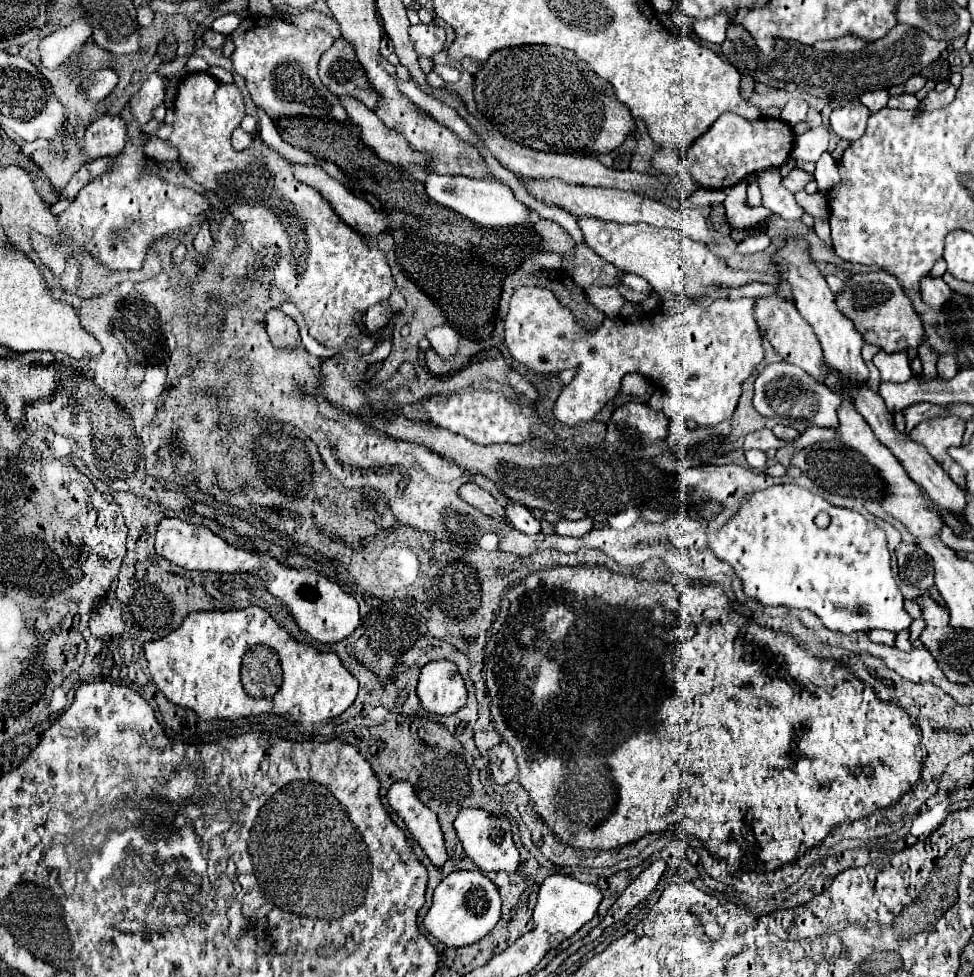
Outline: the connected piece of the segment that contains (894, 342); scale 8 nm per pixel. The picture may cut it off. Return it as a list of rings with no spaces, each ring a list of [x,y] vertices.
[[[868,270],[858,272],[850,280],[844,282],[842,292],[836,294],[836,308],[854,322],[856,332],[870,344],[882,348],[884,352],[896,352],[896,350],[908,350],[918,348],[924,340],[924,326],[916,310],[912,308],[910,298],[900,288],[898,280],[884,272],[884,270]]]

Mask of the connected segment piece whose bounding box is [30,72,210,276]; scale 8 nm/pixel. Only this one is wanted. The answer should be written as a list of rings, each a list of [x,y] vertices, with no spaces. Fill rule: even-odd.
[[[158,72],[148,74],[140,90],[130,98],[130,108],[136,118],[136,124],[128,124],[132,134],[132,142],[126,144],[124,152],[114,156],[116,166],[102,174],[100,178],[92,180],[84,186],[70,208],[58,216],[60,228],[70,238],[70,244],[54,246],[50,238],[32,232],[32,246],[38,252],[44,266],[52,268],[56,276],[64,272],[64,264],[72,254],[74,246],[82,246],[94,256],[98,256],[110,270],[138,270],[144,262],[146,250],[150,242],[158,236],[172,234],[176,230],[186,230],[196,222],[196,216],[206,216],[210,212],[210,204],[206,198],[190,188],[178,188],[168,182],[160,182],[160,178],[152,178],[150,174],[140,174],[140,162],[144,162],[142,144],[138,142],[140,126],[152,118],[152,110],[162,104],[164,100],[164,86],[166,78]]]

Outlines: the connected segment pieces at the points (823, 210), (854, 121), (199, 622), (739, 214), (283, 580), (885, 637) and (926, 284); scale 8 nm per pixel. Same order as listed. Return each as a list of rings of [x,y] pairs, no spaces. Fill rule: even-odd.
[[[800,190],[794,194],[796,196],[796,202],[808,212],[812,214],[814,218],[820,218],[820,216],[828,216],[828,202],[826,202],[826,196],[824,194],[808,194],[806,190]]]
[[[846,104],[844,108],[836,108],[830,114],[830,128],[848,142],[856,142],[868,122],[868,110],[864,104]]]
[[[248,606],[242,610],[200,610],[198,614],[188,614],[180,628],[176,628],[172,634],[150,640],[144,644],[144,656],[148,660],[148,670],[156,686],[164,692],[164,696],[178,704],[192,708],[200,720],[216,720],[216,718],[240,718],[250,714],[277,714],[287,717],[296,717],[298,722],[326,722],[332,716],[340,716],[356,698],[358,694],[358,680],[354,674],[350,674],[344,664],[340,662],[336,652],[318,652],[312,644],[298,642],[286,632],[274,618],[258,606]],[[256,644],[266,644],[274,648],[280,656],[284,682],[278,688],[278,692],[272,698],[252,698],[246,694],[242,682],[240,682],[240,664],[242,656]]]
[[[744,180],[726,190],[726,194],[728,194],[724,200],[726,218],[728,218],[730,226],[734,226],[734,228],[750,228],[750,226],[762,224],[770,218],[770,212],[766,208],[748,206],[747,187],[748,182]]]
[[[164,518],[156,532],[156,552],[162,558],[186,570],[216,570],[220,574],[244,570],[260,574],[260,578],[264,578],[268,586],[268,592],[288,606],[290,614],[294,616],[302,632],[306,632],[310,638],[318,642],[338,642],[350,636],[360,622],[358,600],[352,594],[344,592],[340,584],[330,580],[324,572],[318,572],[314,568],[288,568],[276,562],[276,558],[272,558],[270,552],[236,548],[206,526],[194,526],[180,518]]]
[[[872,630],[872,632],[868,632],[868,636],[872,636],[874,642],[882,642],[882,644],[894,644],[896,642],[896,634],[890,630]]]
[[[930,272],[920,280],[920,296],[926,304],[934,308],[942,308],[944,302],[950,300],[952,290],[946,286],[942,278],[934,278]]]

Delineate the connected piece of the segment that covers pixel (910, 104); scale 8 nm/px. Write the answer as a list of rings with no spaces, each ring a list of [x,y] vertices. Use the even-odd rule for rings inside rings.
[[[912,94],[890,97],[887,103],[887,107],[891,109],[914,110],[914,108],[918,108],[918,106],[920,106],[920,102],[918,102],[918,98],[912,96]]]

